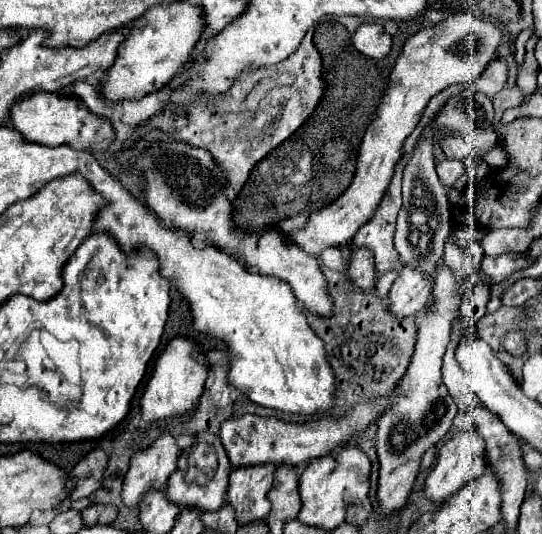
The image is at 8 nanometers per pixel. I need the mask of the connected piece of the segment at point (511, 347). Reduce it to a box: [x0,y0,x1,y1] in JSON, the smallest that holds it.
[504,331,526,355]

